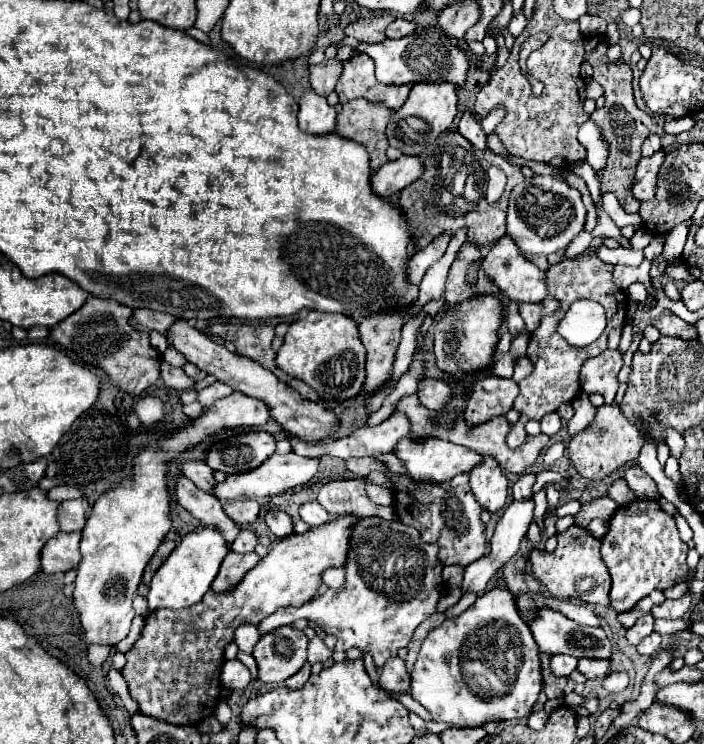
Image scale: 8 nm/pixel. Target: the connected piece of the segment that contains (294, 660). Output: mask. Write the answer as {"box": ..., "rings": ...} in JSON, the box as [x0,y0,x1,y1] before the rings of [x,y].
{"box":[252,626,306,684],"rings":[[[292,626],[264,634],[252,652],[258,662],[258,678],[264,684],[280,684],[294,676],[306,662],[306,648],[306,634]]]}

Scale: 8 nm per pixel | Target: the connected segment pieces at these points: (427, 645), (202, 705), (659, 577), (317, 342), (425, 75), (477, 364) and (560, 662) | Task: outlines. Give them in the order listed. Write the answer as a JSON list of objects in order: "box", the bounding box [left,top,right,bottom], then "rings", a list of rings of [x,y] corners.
[{"box":[410,590,542,728],"rings":[[[490,590],[476,598],[458,618],[444,620],[424,638],[418,660],[412,670],[410,694],[432,716],[434,722],[448,722],[456,728],[478,728],[486,722],[520,720],[532,712],[532,706],[542,688],[538,644],[530,628],[518,614],[514,594],[510,590]]]},{"box":[122,516,358,726],"rings":[[[338,516],[332,522],[326,522],[318,528],[310,528],[306,534],[290,534],[282,540],[276,540],[270,546],[270,552],[234,586],[230,594],[212,594],[206,592],[206,598],[198,602],[198,606],[190,606],[186,610],[154,610],[142,628],[140,640],[126,652],[126,666],[122,670],[124,680],[128,682],[132,700],[138,702],[140,714],[146,714],[156,720],[164,720],[176,726],[196,726],[204,718],[208,718],[216,704],[220,702],[222,684],[220,672],[224,666],[224,648],[234,642],[234,630],[242,624],[258,624],[262,618],[274,614],[274,610],[282,606],[302,606],[316,596],[320,582],[320,574],[330,566],[344,566],[350,528],[356,524],[358,516]]]},{"box":[600,500,688,614],"rings":[[[634,500],[620,506],[608,522],[600,552],[612,576],[610,604],[618,614],[634,608],[652,590],[668,590],[686,582],[688,544],[682,542],[674,518],[656,500]]]},{"box":[276,310,366,400],"rings":[[[310,310],[304,318],[294,320],[288,326],[284,344],[276,354],[278,368],[290,376],[302,378],[322,398],[348,400],[358,394],[366,378],[366,348],[358,338],[358,326],[352,318],[342,314],[326,314]]]},{"box":[340,28,466,86],"rings":[[[418,28],[412,36],[404,36],[400,40],[384,40],[380,44],[367,44],[352,37],[345,37],[340,45],[342,44],[350,44],[360,52],[366,52],[376,62],[376,78],[382,84],[452,82],[456,86],[462,86],[466,80],[466,54],[436,28]]]},{"box":[432,296,504,376],"rings":[[[490,296],[472,298],[462,302],[454,310],[448,310],[446,316],[432,328],[438,368],[454,376],[460,376],[462,372],[476,372],[486,368],[498,342],[502,318],[504,318],[504,304],[498,298],[490,298]]]},{"box":[550,654,578,676],"rings":[[[558,654],[558,656],[550,658],[550,670],[556,676],[570,676],[570,672],[576,668],[576,664],[578,664],[578,658],[574,658],[574,656]]]}]

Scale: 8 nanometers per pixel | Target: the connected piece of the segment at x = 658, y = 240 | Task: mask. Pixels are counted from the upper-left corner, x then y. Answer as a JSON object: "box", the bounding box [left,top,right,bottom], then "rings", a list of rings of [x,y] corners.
{"box":[644,234,666,260],"rings":[[[664,234],[654,236],[652,242],[644,248],[644,256],[646,256],[646,260],[654,260],[658,254],[662,254],[664,246],[666,246],[666,236],[664,236]]]}

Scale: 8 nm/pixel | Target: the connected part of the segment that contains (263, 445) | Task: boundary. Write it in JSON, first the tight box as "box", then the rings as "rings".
{"box":[206,432,276,474],"rings":[[[244,432],[244,434],[236,434],[234,436],[234,444],[226,444],[226,446],[218,446],[214,444],[208,452],[206,452],[206,464],[212,470],[220,470],[224,474],[234,474],[234,472],[246,472],[252,470],[256,466],[260,466],[266,458],[270,458],[276,450],[276,440],[272,434],[268,432]]]}

